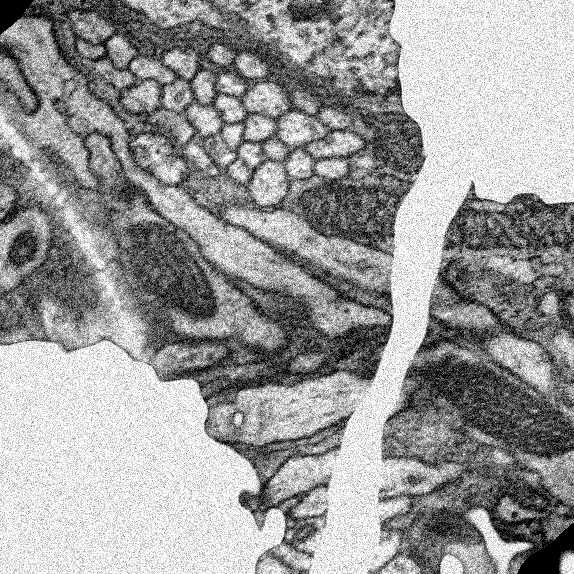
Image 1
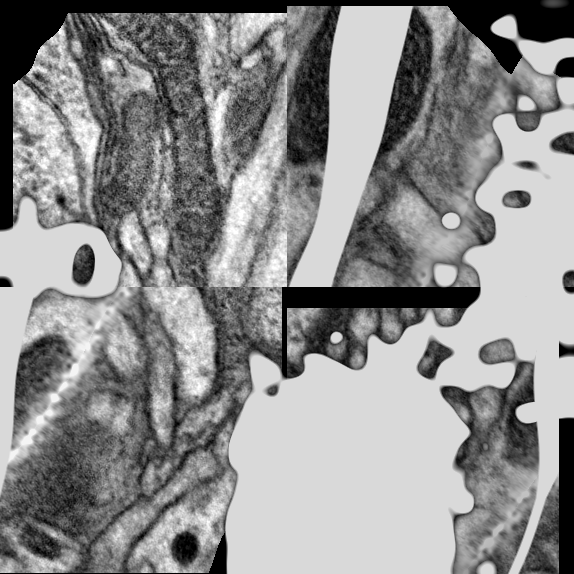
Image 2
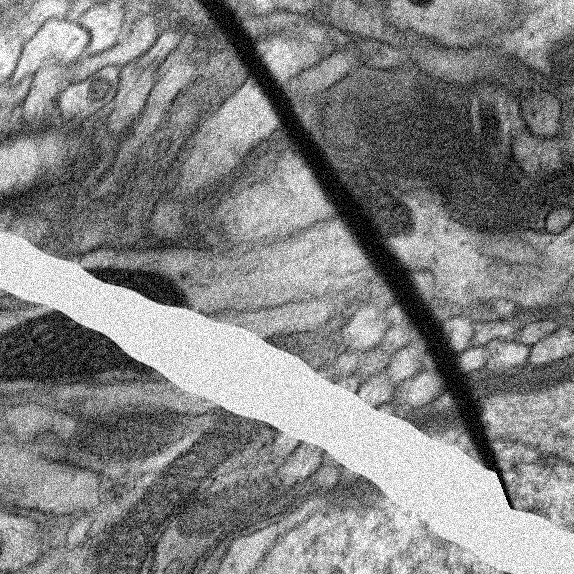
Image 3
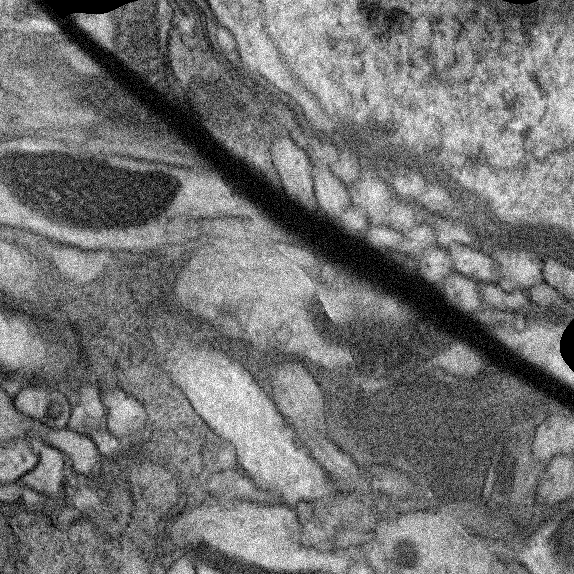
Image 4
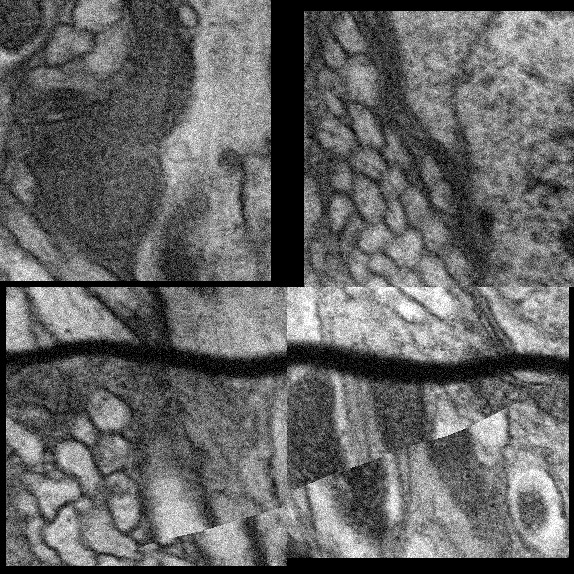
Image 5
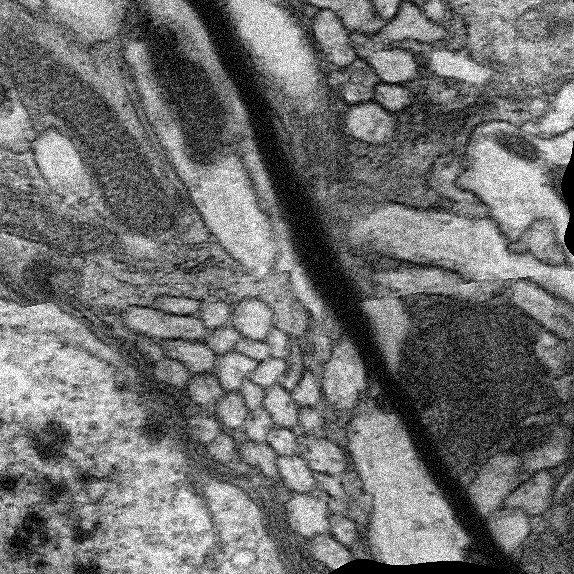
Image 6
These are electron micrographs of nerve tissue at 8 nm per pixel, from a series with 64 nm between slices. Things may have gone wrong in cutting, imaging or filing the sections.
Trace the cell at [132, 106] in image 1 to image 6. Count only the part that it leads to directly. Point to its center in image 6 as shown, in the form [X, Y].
[321, 454]

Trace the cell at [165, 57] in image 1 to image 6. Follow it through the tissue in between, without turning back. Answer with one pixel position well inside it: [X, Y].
[261, 454]

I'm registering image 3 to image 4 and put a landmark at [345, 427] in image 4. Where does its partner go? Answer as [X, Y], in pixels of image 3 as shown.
[346, 96]

